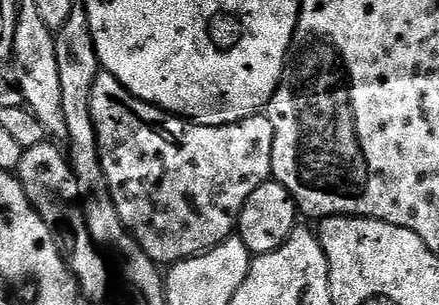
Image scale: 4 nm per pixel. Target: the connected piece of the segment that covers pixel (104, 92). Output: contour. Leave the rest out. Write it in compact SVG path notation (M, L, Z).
M104 69L98 70L94 83L90 85L89 105L94 135L97 138L97 152L101 158L101 168L107 185L111 189L115 209L119 209L119 217L123 225L137 238L139 245L147 253L147 257L151 257L158 265L182 263L185 259L192 259L195 255L201 255L213 247L218 247L223 240L230 238L234 234L237 218L241 216L241 210L247 197L251 197L251 193L255 193L255 189L259 189L259 185L266 183L273 174L273 130L268 114L249 115L237 123L228 123L218 127L212 127L206 123L194 123L181 118L180 115L171 115L161 110L160 107L135 97L111 72Z

